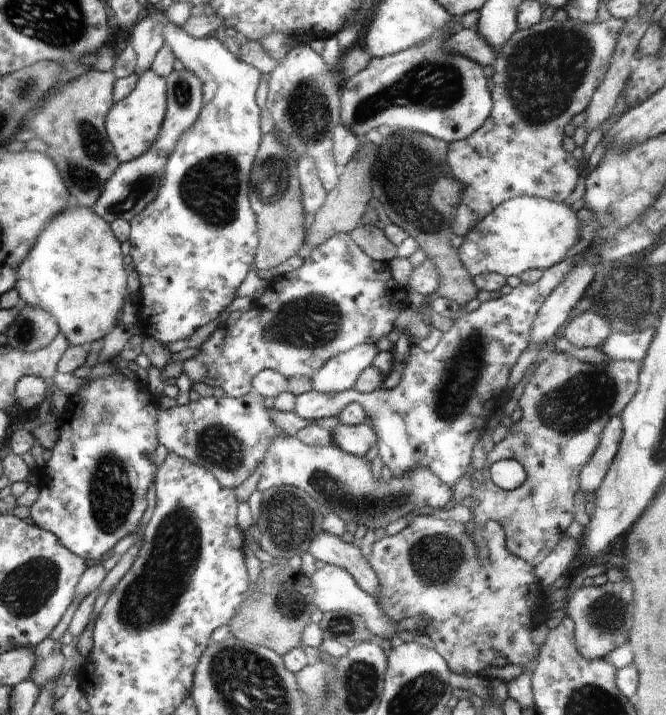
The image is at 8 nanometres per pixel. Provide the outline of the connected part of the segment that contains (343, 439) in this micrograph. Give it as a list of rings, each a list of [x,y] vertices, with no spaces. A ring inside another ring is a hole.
[[[338,423],[333,430],[333,444],[354,456],[366,456],[368,450],[377,444],[376,430],[365,423],[347,425]]]

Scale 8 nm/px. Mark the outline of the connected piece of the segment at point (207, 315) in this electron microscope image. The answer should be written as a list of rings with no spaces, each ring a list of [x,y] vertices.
[[[170,19],[164,20],[162,36],[164,36],[164,42],[170,46],[177,63],[184,65],[186,70],[192,72],[200,80],[204,98],[202,110],[199,112],[196,122],[192,124],[192,128],[188,132],[184,132],[184,136],[178,138],[174,152],[168,156],[168,162],[164,166],[164,182],[161,182],[156,200],[152,204],[148,204],[142,212],[138,212],[132,220],[129,220],[130,236],[128,237],[128,242],[131,244],[129,255],[132,257],[134,268],[141,284],[138,301],[138,322],[145,337],[155,338],[164,346],[168,346],[172,342],[190,338],[200,326],[216,320],[218,314],[222,310],[226,310],[230,302],[236,298],[238,287],[242,284],[248,272],[250,272],[250,268],[252,268],[260,240],[256,214],[254,214],[250,204],[248,180],[250,180],[250,172],[252,166],[254,166],[254,160],[261,141],[260,117],[263,110],[256,104],[256,89],[258,84],[260,84],[262,73],[247,62],[240,62],[240,59],[236,58],[236,55],[232,54],[216,36],[201,39],[191,37],[185,33],[183,28],[174,26]]]

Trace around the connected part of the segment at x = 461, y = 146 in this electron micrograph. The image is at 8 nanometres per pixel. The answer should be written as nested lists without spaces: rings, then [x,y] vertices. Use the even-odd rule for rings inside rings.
[[[614,17],[604,22],[592,22],[592,24],[582,23],[570,18],[566,18],[563,21],[557,21],[554,18],[551,20],[541,20],[530,28],[516,30],[512,34],[512,38],[504,44],[504,48],[497,51],[495,61],[492,64],[494,67],[494,74],[491,77],[492,82],[494,82],[494,88],[491,91],[493,107],[489,117],[472,136],[465,138],[463,141],[449,142],[450,146],[448,146],[448,158],[446,160],[448,160],[449,169],[452,170],[452,176],[464,186],[464,194],[460,198],[460,206],[456,208],[456,218],[452,222],[453,233],[465,237],[467,232],[471,231],[474,226],[478,226],[480,220],[489,212],[492,212],[496,206],[517,196],[533,196],[563,203],[572,194],[572,191],[576,188],[576,184],[578,184],[578,178],[580,178],[582,162],[576,160],[571,153],[562,147],[562,140],[565,137],[564,128],[566,128],[566,125],[571,122],[576,114],[587,110],[594,91],[602,84],[603,75],[610,68],[612,54],[614,54],[614,49],[616,48],[616,43],[618,42],[618,37],[620,36],[620,32],[622,32],[624,24],[626,24],[626,20]]]

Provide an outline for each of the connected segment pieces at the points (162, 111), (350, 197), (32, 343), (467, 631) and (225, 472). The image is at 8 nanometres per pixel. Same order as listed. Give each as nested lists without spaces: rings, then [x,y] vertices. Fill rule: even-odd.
[[[148,68],[138,77],[136,88],[126,98],[113,104],[106,115],[105,127],[118,162],[126,163],[138,158],[152,146],[152,142],[160,134],[167,110],[166,89],[165,78]]]
[[[376,129],[370,130],[361,140],[361,150],[364,150],[364,158],[356,158],[356,155],[343,167],[339,186],[327,192],[324,204],[315,212],[314,222],[308,229],[309,232],[305,238],[305,243],[298,250],[297,255],[304,260],[310,256],[312,250],[316,250],[325,240],[332,238],[334,234],[351,233],[358,225],[362,224],[362,216],[370,206],[370,199],[373,197],[371,189],[372,174],[362,174],[366,172],[374,162],[376,162],[376,151],[380,150],[384,139],[378,134]],[[368,138],[369,142],[366,142]]]
[[[22,304],[15,315],[4,335],[6,342],[16,350],[34,352],[46,348],[60,334],[58,322],[48,310]]]
[[[419,515],[417,518],[414,518],[414,522],[410,526],[406,526],[406,528],[398,532],[395,536],[385,535],[384,538],[373,543],[371,562],[374,572],[376,572],[379,587],[374,601],[378,604],[382,612],[392,622],[396,622],[396,624],[406,618],[413,618],[417,624],[416,635],[438,651],[438,654],[444,658],[449,669],[454,674],[472,678],[472,674],[479,676],[485,669],[487,670],[490,667],[503,668],[508,665],[520,666],[524,671],[531,671],[538,660],[539,648],[532,642],[530,631],[534,627],[532,623],[532,604],[536,604],[534,596],[536,596],[536,588],[538,588],[539,581],[535,575],[535,567],[528,564],[525,560],[514,556],[512,553],[508,554],[508,551],[504,548],[504,538],[506,538],[506,535],[504,536],[502,532],[500,532],[500,536],[494,534],[494,543],[498,543],[498,548],[494,552],[489,552],[488,556],[482,560],[476,554],[476,546],[474,546],[472,534],[466,531],[465,524],[458,523],[451,518],[442,520],[442,518],[437,518],[434,515]]]
[[[253,391],[240,397],[200,397],[186,405],[158,411],[158,441],[169,452],[210,470],[220,486],[236,490],[264,460],[276,436],[278,427],[267,409],[268,401]]]

